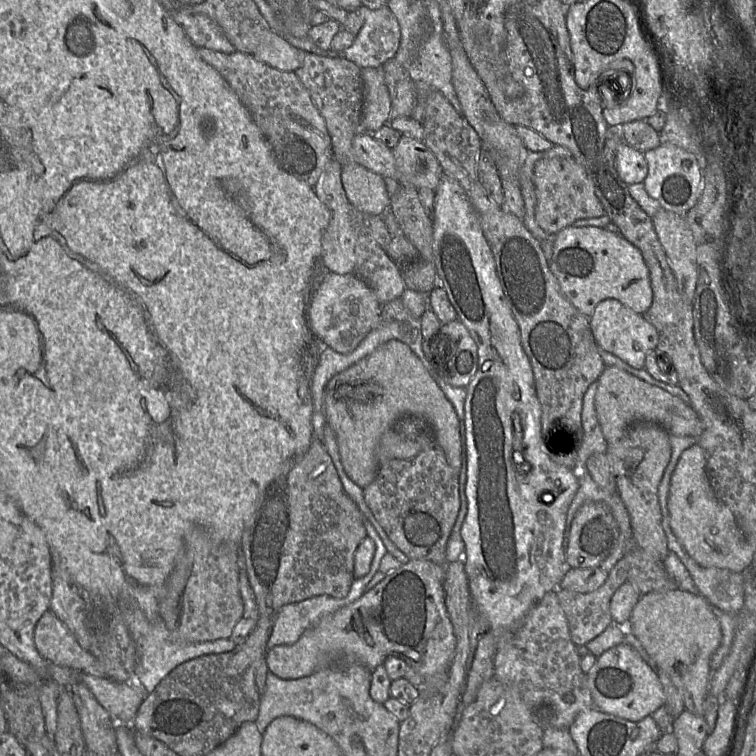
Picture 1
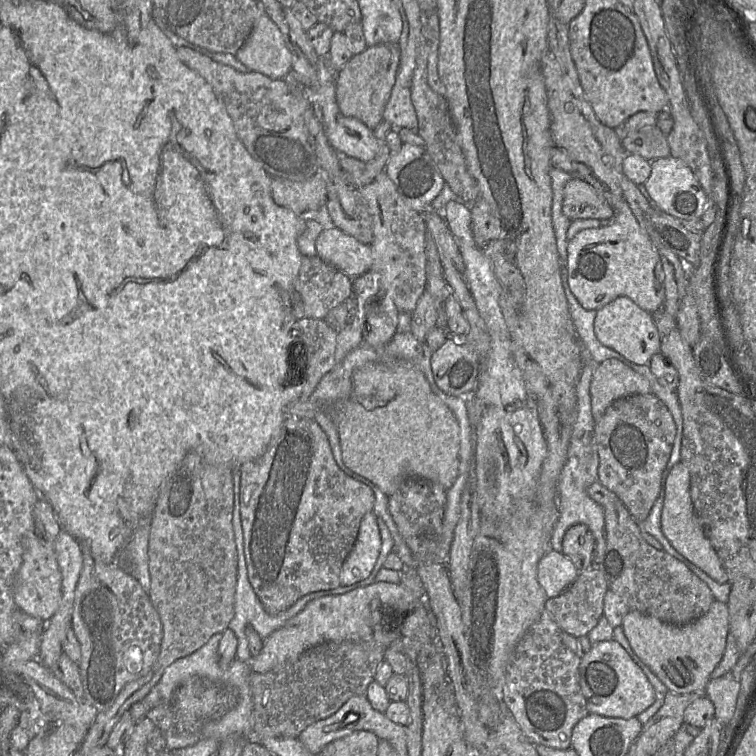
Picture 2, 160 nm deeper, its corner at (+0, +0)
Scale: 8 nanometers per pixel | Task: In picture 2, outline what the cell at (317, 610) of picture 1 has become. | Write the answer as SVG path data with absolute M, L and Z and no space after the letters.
M236 467L236 469L233 470L233 474L234 474L234 506L233 506L232 525L234 530L234 538L235 538L237 556L238 556L238 574L237 574L237 585L236 585L236 593L235 593L235 600L234 600L234 616L228 625L228 629L231 629L234 632L235 636L237 637L238 645L236 650L236 658L241 661L248 661L251 657L249 646L248 646L248 640L245 633L245 629L248 625L253 626L253 628L257 631L257 633L260 635L262 640L265 640L266 638L268 638L268 636L272 632L284 626L289 619L291 619L292 617L297 615L300 611L302 611L304 607L310 601L320 597L324 597L324 596L345 594L355 589L365 587L375 583L376 575L378 574L379 570L382 568L383 563L386 560L387 556L391 552L395 553L395 551L394 551L394 542L387 525L382 519L377 518L377 524L378 524L380 535L381 535L381 549L371 574L365 580L362 580L350 586L340 586L338 588L331 589L331 590L321 590L321 591L316 591L316 592L306 594L302 596L301 598L299 598L291 607L289 607L285 611L282 611L281 613L277 615L269 615L265 611L260 599L256 595L248 579L248 572L247 572L247 566L246 566L246 560L245 560L245 554L244 554L243 529L242 529L241 513L240 513L240 493L241 493L240 467Z

